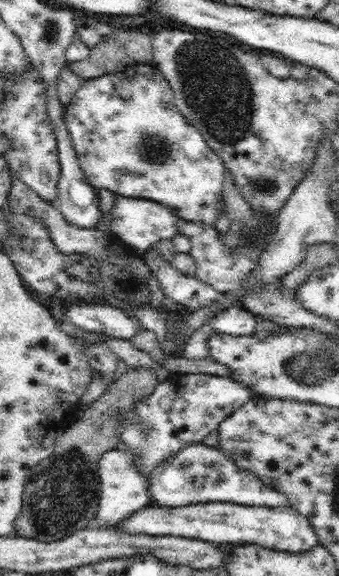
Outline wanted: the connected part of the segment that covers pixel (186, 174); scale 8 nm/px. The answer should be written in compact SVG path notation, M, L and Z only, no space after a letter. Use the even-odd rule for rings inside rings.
M135 64L126 67L124 71L114 72L100 77L85 80L75 91L71 102L65 106L65 122L85 178L97 189L108 189L116 196L128 198L143 198L160 203L176 211L181 219L202 222L204 225L215 227L220 207L223 205L222 191L226 168L224 161L209 147L203 135L192 125L182 112L174 105L174 96L168 80L153 64Z

